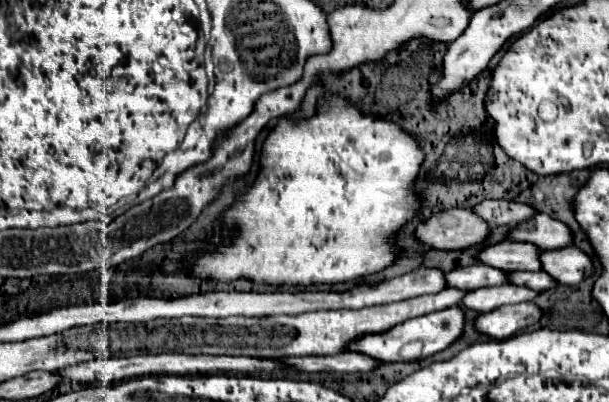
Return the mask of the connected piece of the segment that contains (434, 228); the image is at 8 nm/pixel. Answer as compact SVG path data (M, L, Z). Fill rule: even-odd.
M447 209L415 229L415 239L433 249L465 249L483 241L489 233L489 223L481 221L467 209Z

